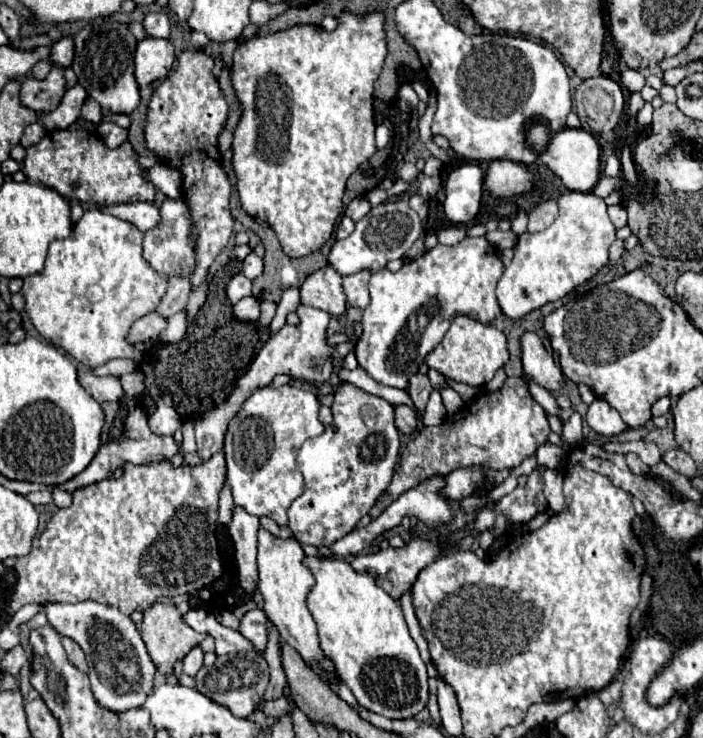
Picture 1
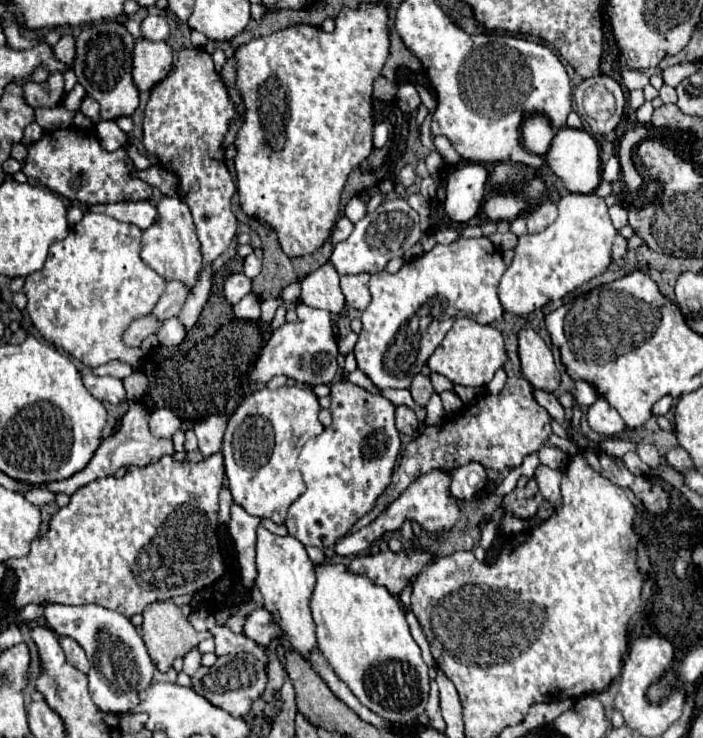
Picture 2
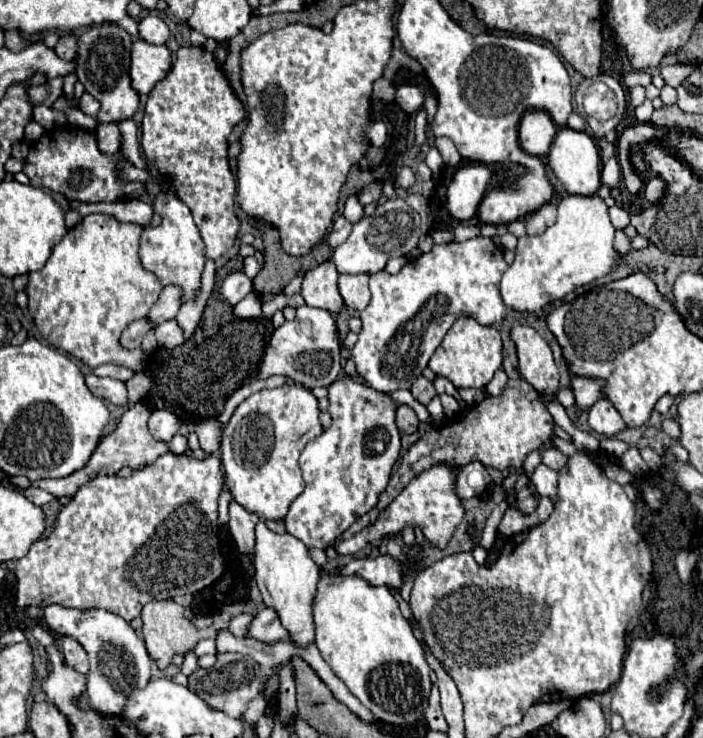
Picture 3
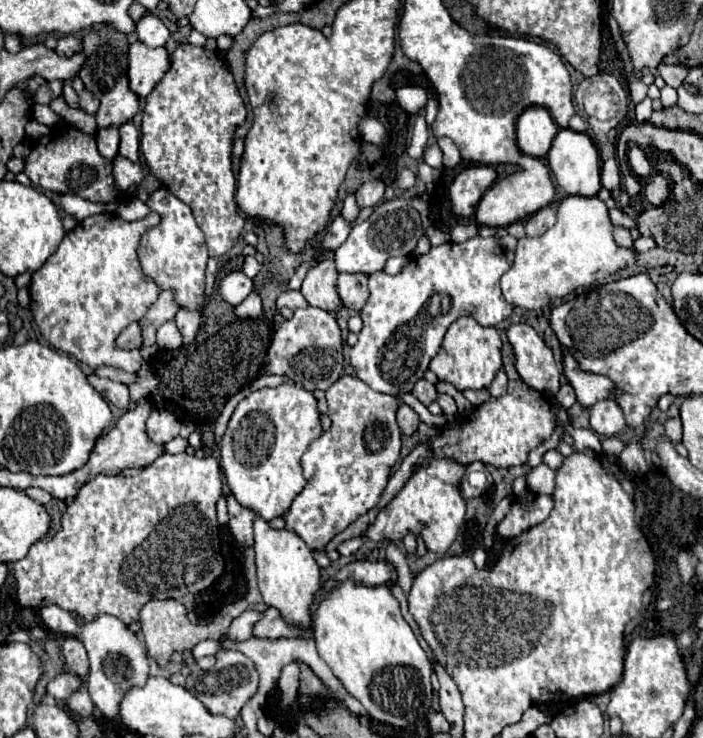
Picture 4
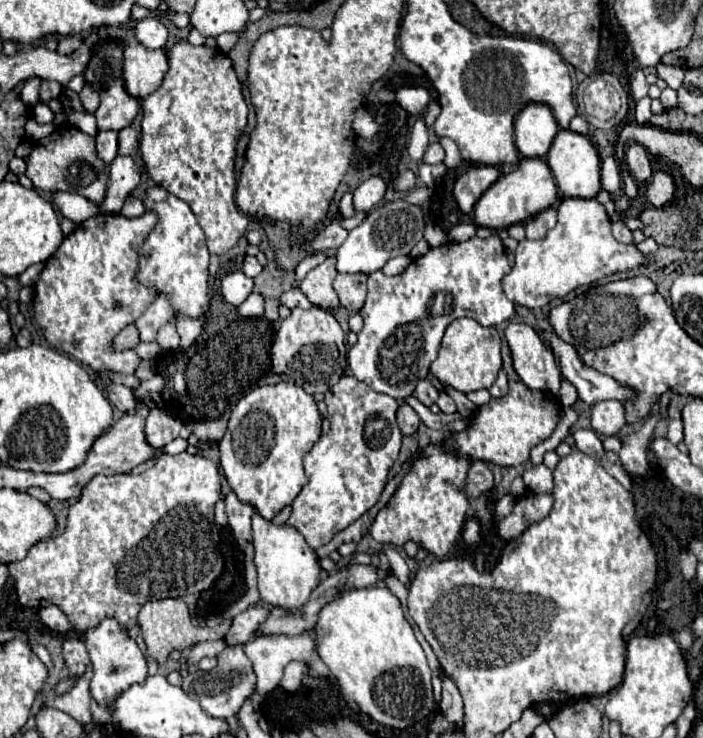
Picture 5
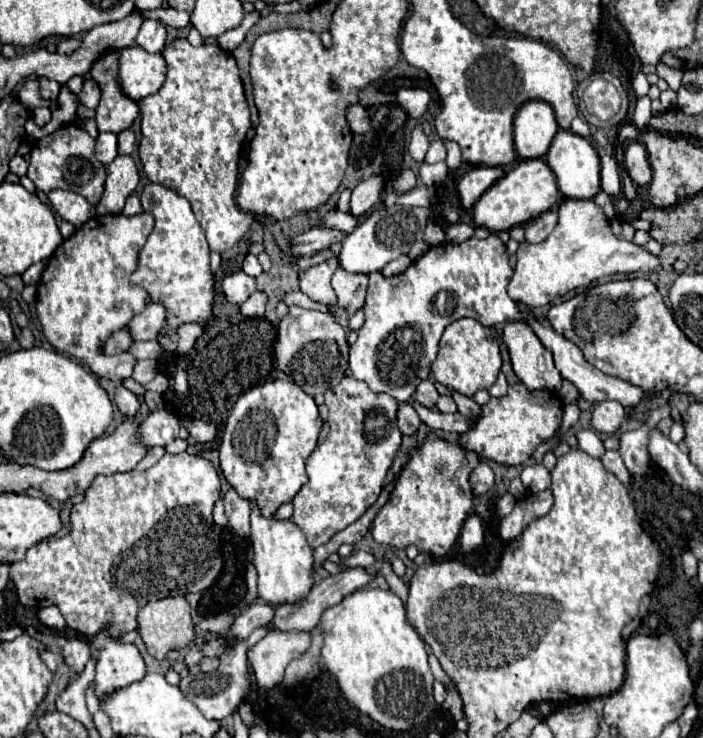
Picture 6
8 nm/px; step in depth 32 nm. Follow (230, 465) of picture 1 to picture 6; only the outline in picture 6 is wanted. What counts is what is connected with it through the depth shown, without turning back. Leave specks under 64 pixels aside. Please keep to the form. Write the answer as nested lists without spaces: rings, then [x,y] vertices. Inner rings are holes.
[[[276,380],[254,386],[252,390],[248,390],[248,394],[242,394],[236,400],[226,420],[226,430],[222,434],[222,444],[220,444],[222,474],[226,476],[230,486],[240,494],[240,498],[256,502],[262,514],[274,516],[276,510],[282,504],[290,502],[300,492],[304,482],[308,482],[304,470],[304,458],[308,458],[308,454],[314,450],[320,428],[322,428],[322,418],[318,414],[314,398],[308,396],[292,380]]]

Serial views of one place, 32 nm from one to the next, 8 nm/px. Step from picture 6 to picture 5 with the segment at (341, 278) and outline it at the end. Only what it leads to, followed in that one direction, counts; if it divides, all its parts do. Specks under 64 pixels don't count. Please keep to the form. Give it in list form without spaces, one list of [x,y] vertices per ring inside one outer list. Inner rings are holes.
[[[338,274],[334,290],[340,296],[340,306],[358,312],[366,300],[366,274]]]

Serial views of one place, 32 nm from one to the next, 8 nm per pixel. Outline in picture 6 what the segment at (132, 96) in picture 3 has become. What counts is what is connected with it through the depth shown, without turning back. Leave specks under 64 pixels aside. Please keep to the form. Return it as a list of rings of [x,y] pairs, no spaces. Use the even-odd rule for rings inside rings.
[[[106,50],[92,68],[88,70],[86,78],[92,78],[102,96],[100,106],[96,108],[96,124],[100,132],[122,132],[132,126],[134,118],[138,116],[138,104],[128,98],[118,82],[118,64],[120,64],[120,50]]]

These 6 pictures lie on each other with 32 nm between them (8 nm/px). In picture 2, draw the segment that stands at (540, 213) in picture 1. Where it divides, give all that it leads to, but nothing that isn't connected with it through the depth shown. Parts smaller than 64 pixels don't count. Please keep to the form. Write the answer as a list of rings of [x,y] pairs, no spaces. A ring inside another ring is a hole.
[[[542,202],[538,204],[530,214],[528,214],[528,232],[530,234],[536,234],[536,232],[542,232],[546,230],[558,216],[558,210],[556,210],[556,202]]]

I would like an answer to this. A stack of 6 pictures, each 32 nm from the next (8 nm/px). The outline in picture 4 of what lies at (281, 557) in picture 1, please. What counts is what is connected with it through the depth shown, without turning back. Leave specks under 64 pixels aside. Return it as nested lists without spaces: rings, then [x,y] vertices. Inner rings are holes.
[[[266,520],[254,522],[254,550],[256,550],[256,576],[262,600],[266,606],[280,610],[282,618],[300,628],[300,638],[312,638],[312,600],[320,588],[320,566],[312,558],[312,550],[290,530],[272,530]]]

